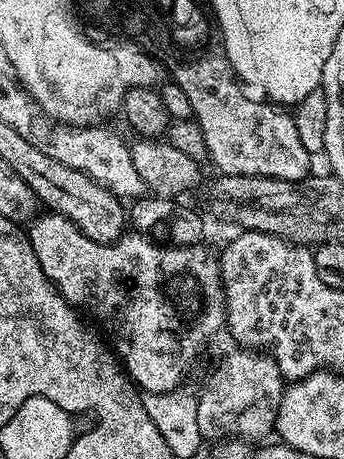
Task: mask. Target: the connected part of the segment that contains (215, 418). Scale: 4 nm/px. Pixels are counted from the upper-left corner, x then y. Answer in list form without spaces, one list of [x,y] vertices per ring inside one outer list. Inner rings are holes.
[[[234,347],[231,353],[226,353],[219,359],[214,374],[197,394],[203,438],[207,442],[224,437],[223,439],[245,439],[250,443],[266,439],[261,437],[275,432],[274,420],[280,407],[283,388],[283,375],[269,355],[245,347]]]

